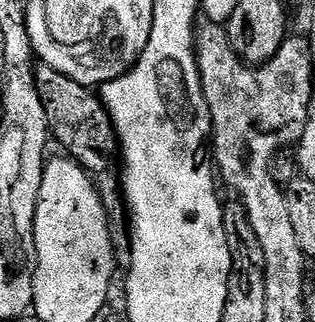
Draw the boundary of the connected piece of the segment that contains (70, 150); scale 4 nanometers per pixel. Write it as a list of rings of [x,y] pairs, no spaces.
[[[39,63],[35,67],[35,87],[41,97],[41,103],[47,112],[47,128],[50,136],[59,140],[59,145],[70,160],[76,161],[88,174],[107,173],[111,169],[111,160],[117,157],[117,138],[115,126],[107,113],[102,100],[95,97],[88,86],[53,71],[53,67]]]

